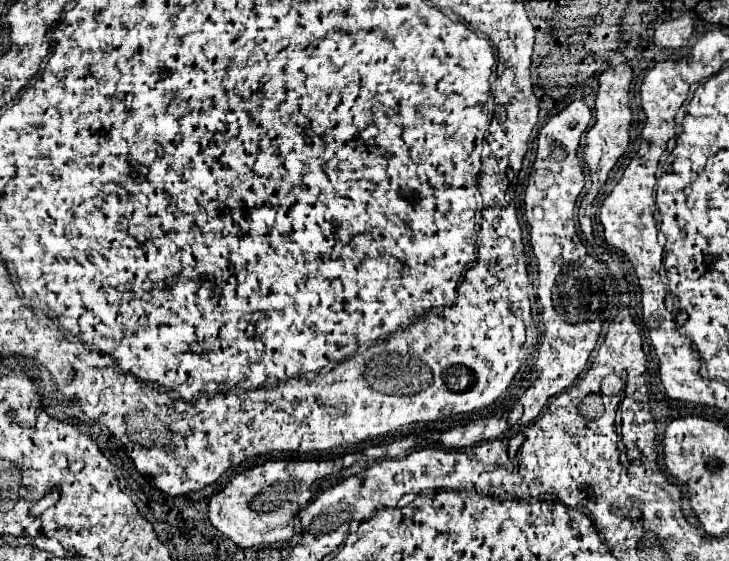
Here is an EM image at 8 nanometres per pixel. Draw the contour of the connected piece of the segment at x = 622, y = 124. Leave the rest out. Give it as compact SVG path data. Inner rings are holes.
M628 64L610 66L600 74L600 86L596 94L596 124L586 134L584 160L590 170L592 188L588 196L596 196L600 186L606 182L610 170L618 162L618 158L626 152L630 144L630 126L632 126L632 110L630 110L630 84L632 84L632 68Z

